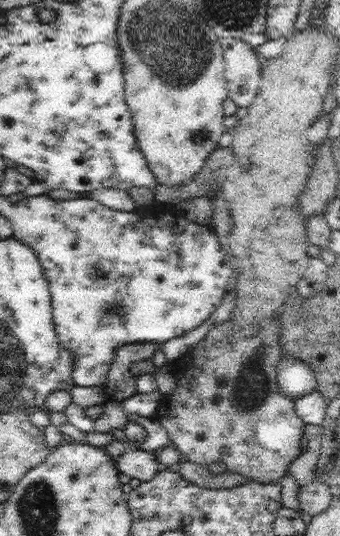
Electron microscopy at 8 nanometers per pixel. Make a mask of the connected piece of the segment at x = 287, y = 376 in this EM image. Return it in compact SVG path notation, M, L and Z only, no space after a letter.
M287 353L281 359L279 381L282 391L298 401L317 390L317 374L302 358Z

